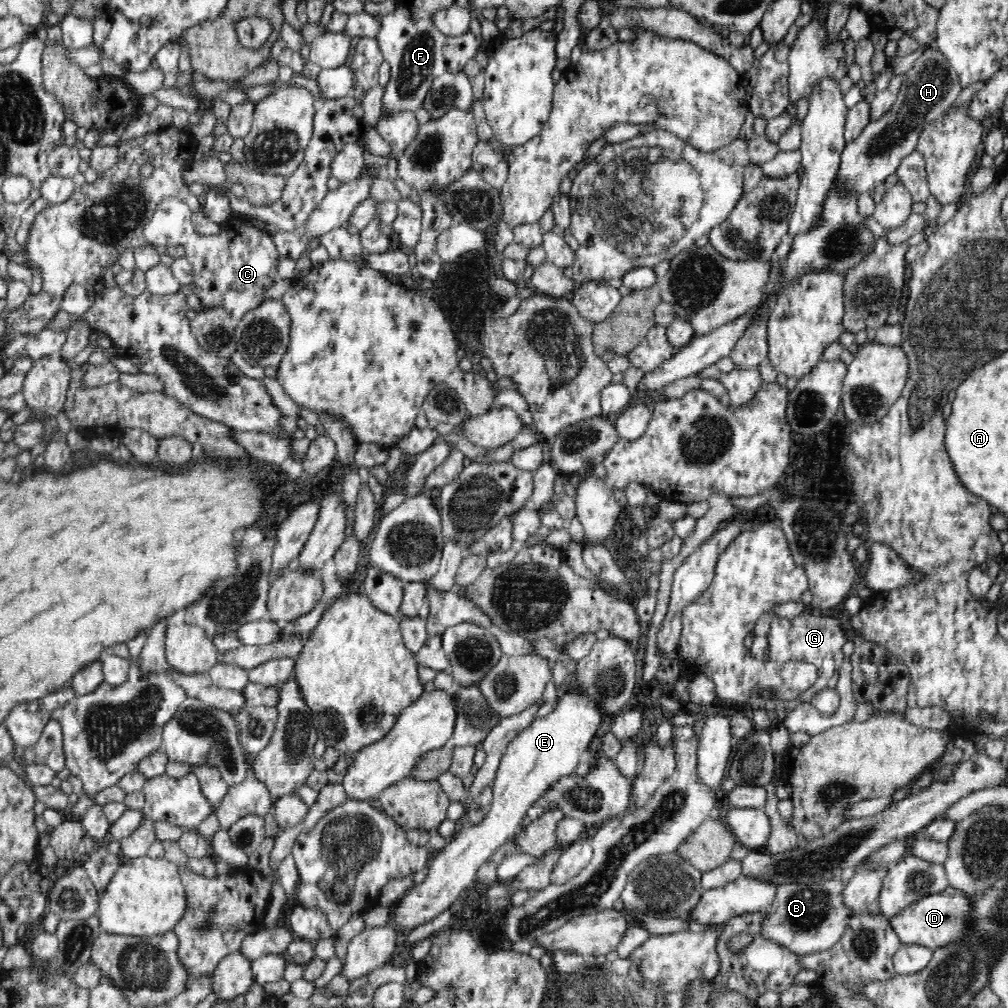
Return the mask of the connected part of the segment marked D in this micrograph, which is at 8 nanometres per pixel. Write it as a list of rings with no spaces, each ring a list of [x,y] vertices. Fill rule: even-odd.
[[[952,886],[908,904],[889,918],[889,923],[904,944],[920,944],[935,949],[956,940],[964,932],[964,916],[968,912],[968,896]]]

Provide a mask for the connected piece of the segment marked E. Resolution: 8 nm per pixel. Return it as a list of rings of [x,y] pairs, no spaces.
[[[566,693],[559,695],[559,700],[555,709],[548,713],[545,717],[538,717],[534,722],[521,730],[508,744],[504,756],[502,756],[495,781],[492,782],[493,800],[491,809],[488,814],[480,820],[478,824],[466,827],[466,830],[461,830],[458,834],[448,840],[443,849],[438,855],[428,864],[428,876],[418,884],[415,884],[407,895],[400,896],[397,902],[391,907],[390,915],[388,916],[388,927],[392,927],[392,931],[404,934],[430,922],[445,910],[453,910],[457,907],[460,892],[466,891],[468,886],[477,878],[479,868],[484,866],[494,852],[498,851],[510,838],[512,834],[518,830],[522,820],[527,816],[528,808],[534,802],[539,800],[540,794],[546,792],[552,784],[556,783],[562,776],[573,774],[578,767],[588,757],[588,746],[592,742],[592,738],[596,736],[603,715],[598,709],[598,705],[594,703],[594,699],[590,699],[588,695],[582,693]]]

